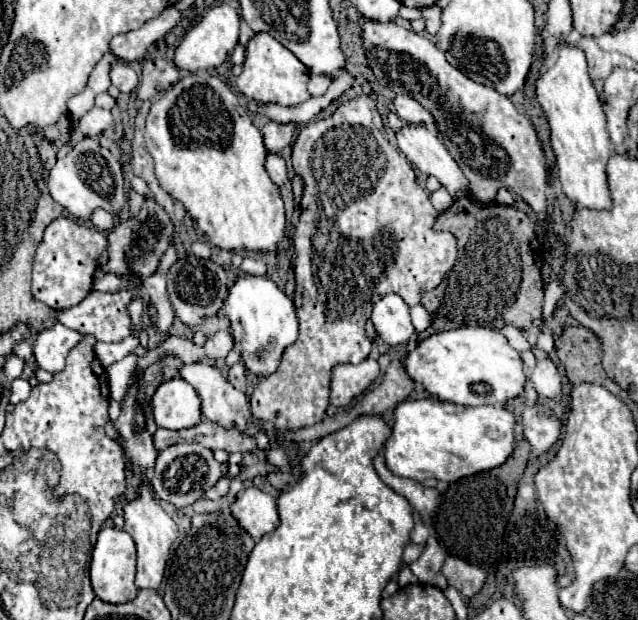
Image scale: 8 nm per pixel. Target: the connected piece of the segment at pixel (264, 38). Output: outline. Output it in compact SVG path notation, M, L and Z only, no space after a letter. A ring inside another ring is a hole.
M256 33L246 45L246 61L242 75L236 77L236 87L248 99L258 103L280 103L280 105L296 105L310 99L306 89L308 85L308 67L302 65L294 53L290 53L280 41L276 41L268 33Z

